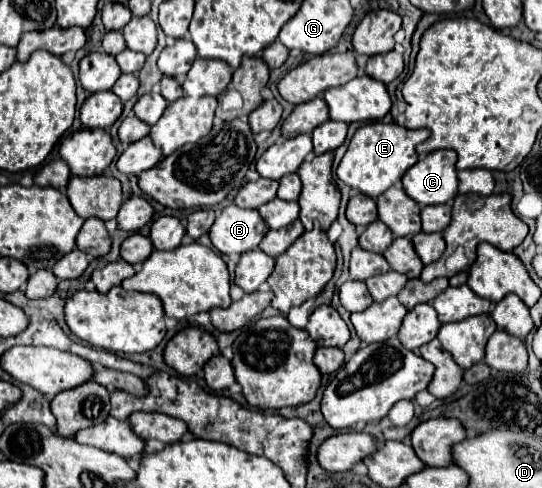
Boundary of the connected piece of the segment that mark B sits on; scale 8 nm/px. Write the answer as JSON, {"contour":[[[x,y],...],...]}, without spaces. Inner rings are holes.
{"contour":[[[227,205],[211,225],[209,239],[219,253],[237,257],[259,247],[267,231],[267,223],[263,223],[255,209],[239,209],[237,205]]]}

